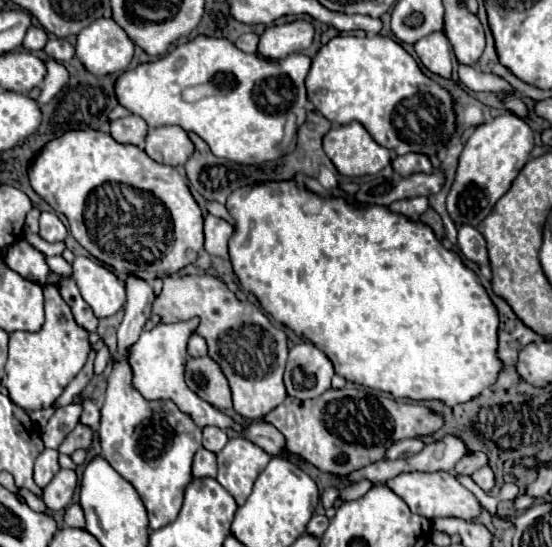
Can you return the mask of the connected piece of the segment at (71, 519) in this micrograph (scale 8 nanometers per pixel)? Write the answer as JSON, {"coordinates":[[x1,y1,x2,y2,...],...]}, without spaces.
{"coordinates":[[73,502,67,510,65,510,65,524,71,528,83,528,85,526,85,518,83,518,83,510,77,502]]}

